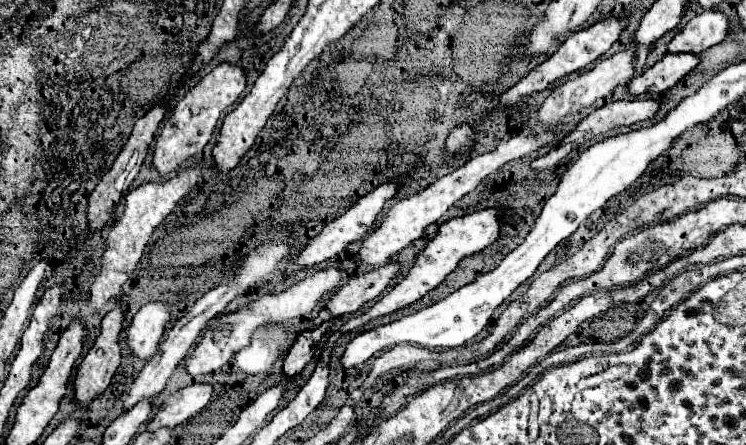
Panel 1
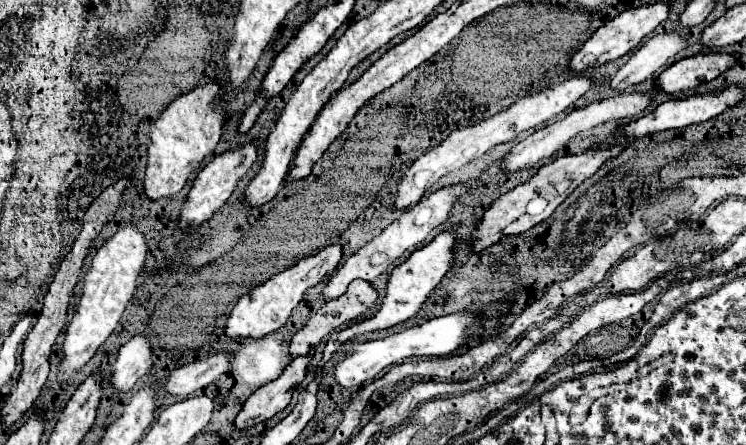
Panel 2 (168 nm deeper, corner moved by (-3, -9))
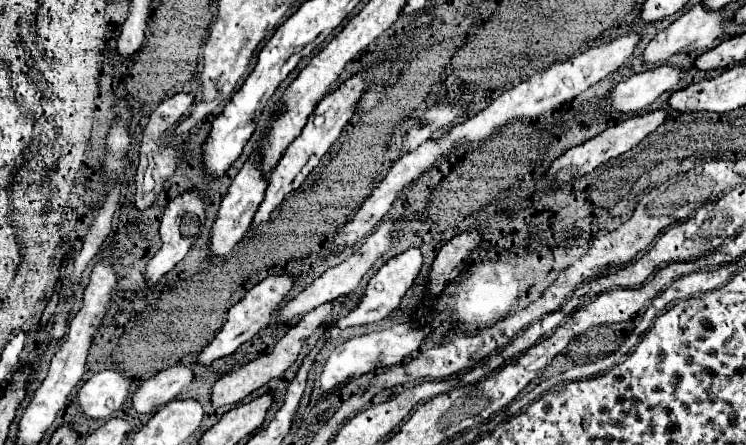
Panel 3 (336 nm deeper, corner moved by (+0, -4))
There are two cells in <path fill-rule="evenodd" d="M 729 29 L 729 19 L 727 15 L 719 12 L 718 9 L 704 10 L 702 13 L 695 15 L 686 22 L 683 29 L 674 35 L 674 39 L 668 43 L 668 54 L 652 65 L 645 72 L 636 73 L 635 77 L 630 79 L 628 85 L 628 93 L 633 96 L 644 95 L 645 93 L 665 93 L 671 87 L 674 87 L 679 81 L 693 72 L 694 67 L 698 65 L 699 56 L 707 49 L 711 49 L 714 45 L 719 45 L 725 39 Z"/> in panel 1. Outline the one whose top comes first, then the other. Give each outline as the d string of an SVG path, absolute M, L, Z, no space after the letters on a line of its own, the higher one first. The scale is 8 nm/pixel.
M718 9L704 10L686 22L683 29L668 43L668 54L701 55L725 39L729 29L727 15Z
M691 53L666 54L648 70L636 73L635 77L630 79L627 84L628 93L633 96L645 93L665 93L683 80L688 73L693 72L698 62L699 55L691 55Z

